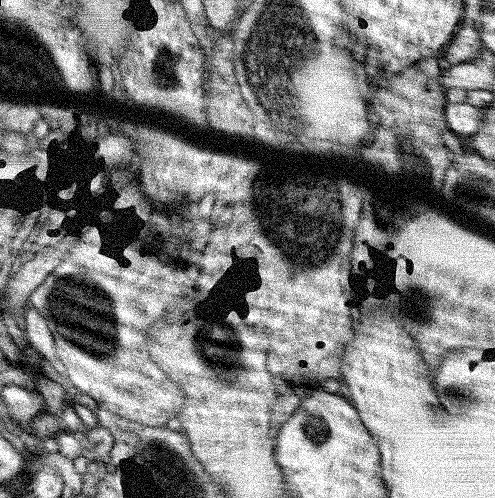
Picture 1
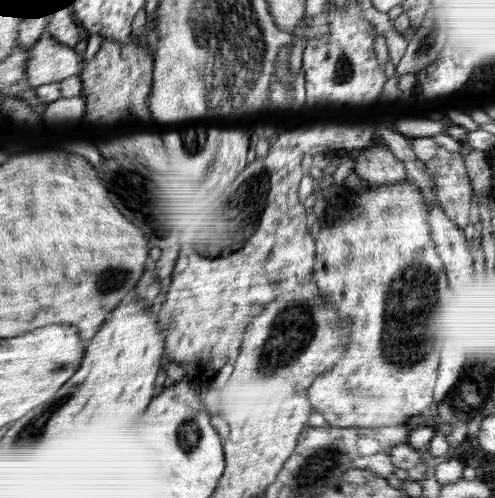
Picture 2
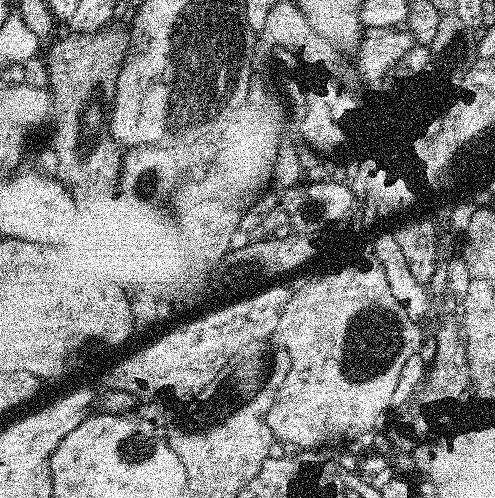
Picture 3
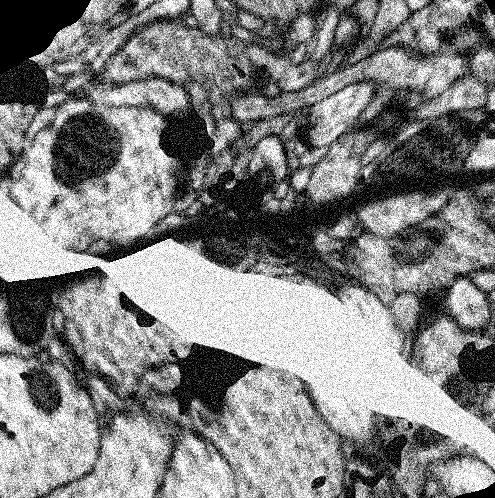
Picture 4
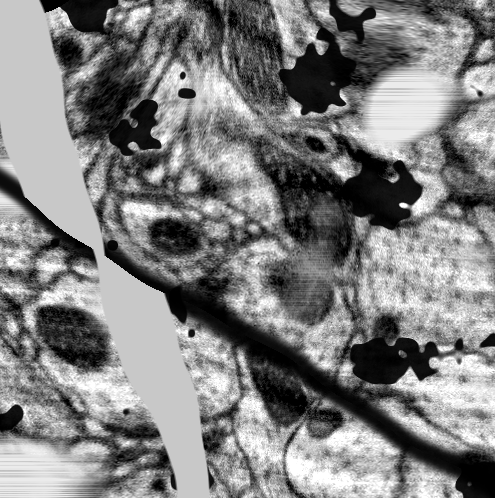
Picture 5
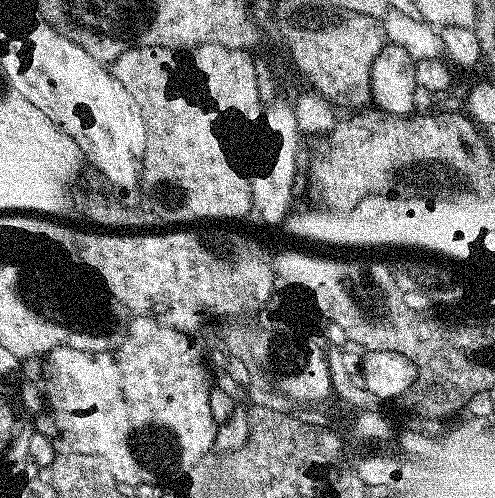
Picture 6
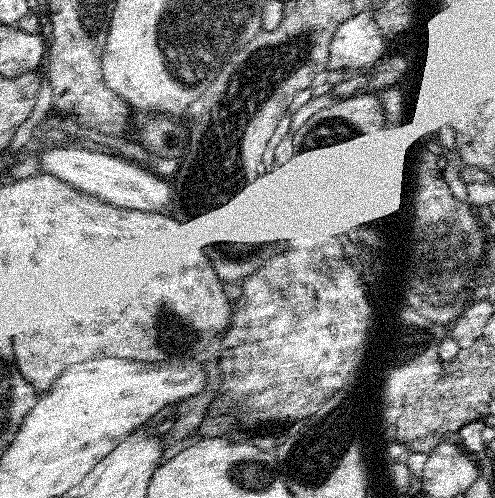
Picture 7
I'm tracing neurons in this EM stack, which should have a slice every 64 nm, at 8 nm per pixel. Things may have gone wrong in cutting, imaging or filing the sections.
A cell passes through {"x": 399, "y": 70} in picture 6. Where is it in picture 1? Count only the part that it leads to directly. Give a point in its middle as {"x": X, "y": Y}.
{"x": 463, "y": 118}

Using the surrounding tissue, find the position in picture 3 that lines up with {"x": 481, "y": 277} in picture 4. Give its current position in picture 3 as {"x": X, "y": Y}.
{"x": 38, "y": 75}

